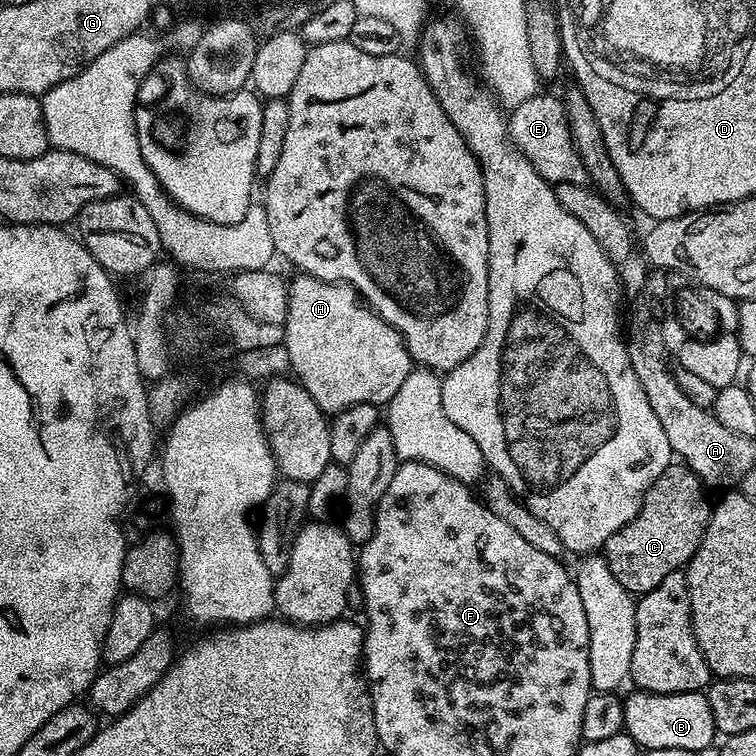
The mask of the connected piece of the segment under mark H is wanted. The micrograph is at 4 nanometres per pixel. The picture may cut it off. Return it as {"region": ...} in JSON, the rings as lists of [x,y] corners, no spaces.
{"region":[[[293,275],[288,284],[288,305],[283,322],[283,346],[290,354],[290,372],[326,414],[344,412],[359,404],[387,405],[398,394],[398,386],[406,382],[414,361],[404,339],[398,332],[360,298],[360,293],[348,284],[328,284],[313,276]]]}

